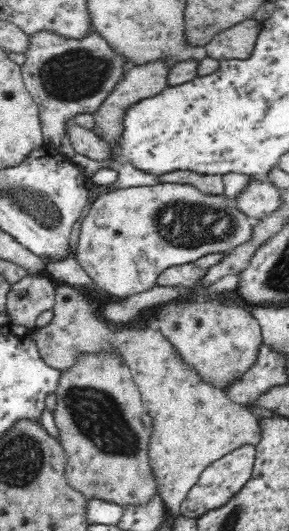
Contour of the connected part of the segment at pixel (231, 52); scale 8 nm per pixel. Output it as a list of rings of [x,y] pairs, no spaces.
[[[251,18],[224,29],[204,45],[206,54],[218,60],[240,61],[248,58],[262,30],[261,25],[262,22]]]

